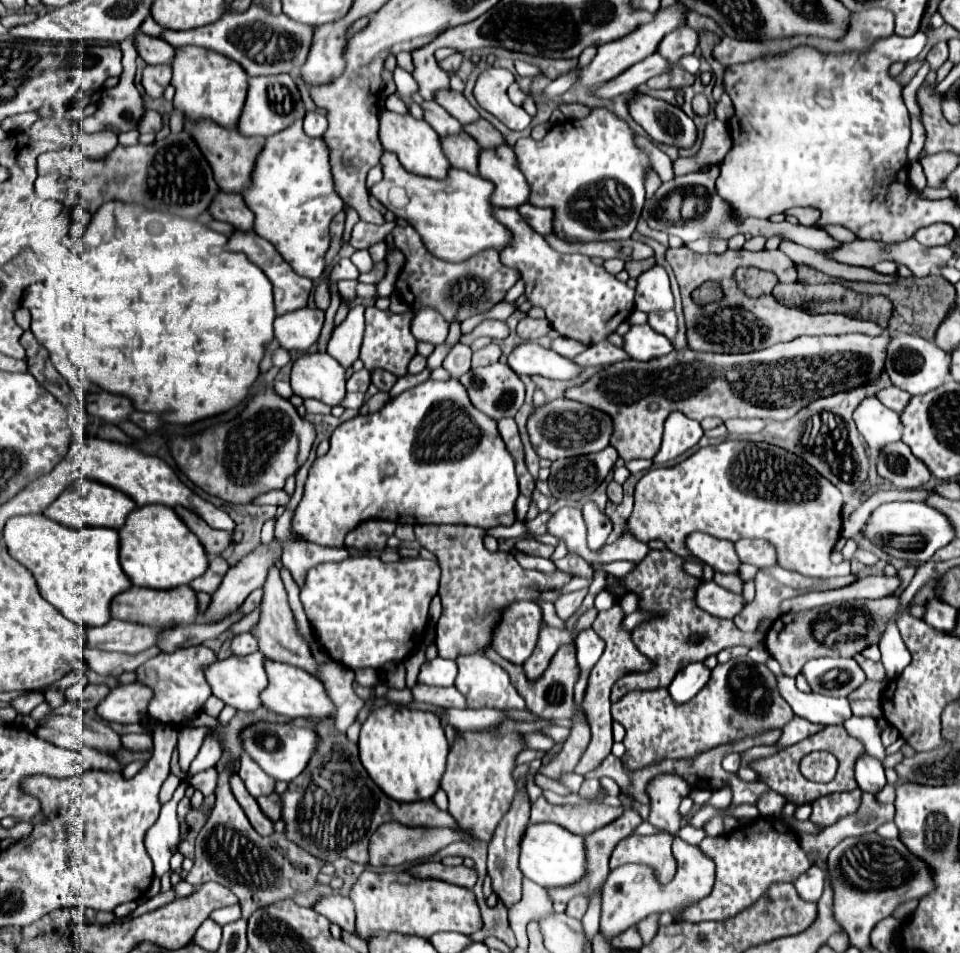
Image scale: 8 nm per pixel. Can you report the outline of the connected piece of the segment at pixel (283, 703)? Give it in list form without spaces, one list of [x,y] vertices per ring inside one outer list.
[[[267,661],[265,671],[269,675],[269,687],[265,689],[265,695],[261,695],[261,699],[265,699],[267,709],[271,709],[279,715],[285,715],[289,719],[293,719],[293,717],[331,717],[331,715],[335,715],[337,707],[331,701],[331,697],[327,695],[325,687],[319,683],[319,679],[309,675],[305,669],[297,669],[297,667],[287,665],[287,663]]]

